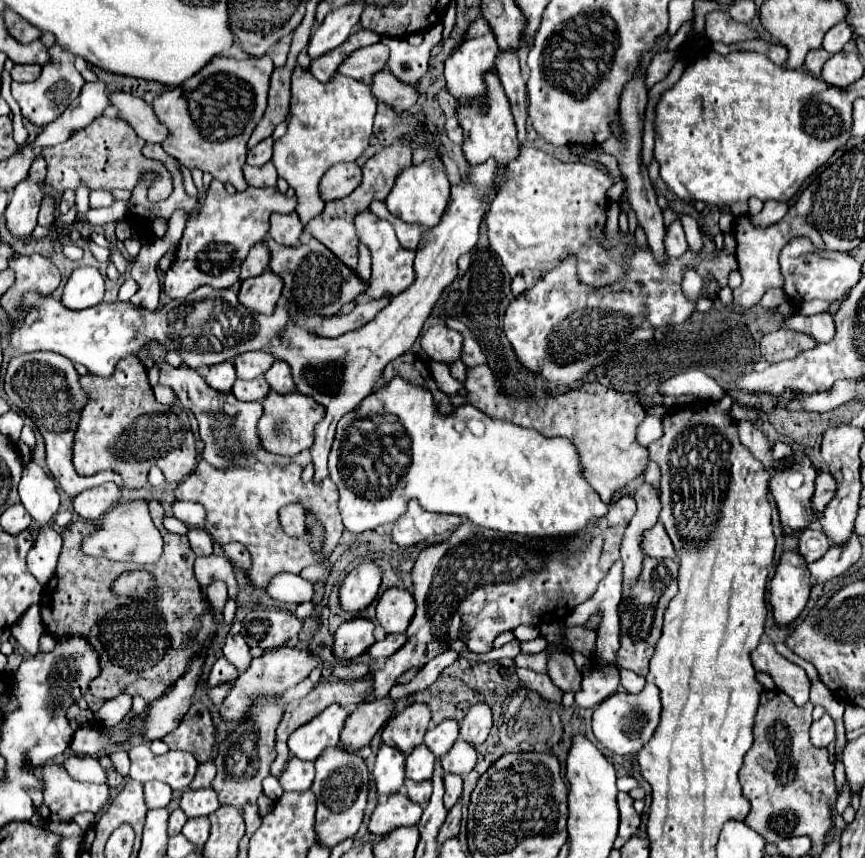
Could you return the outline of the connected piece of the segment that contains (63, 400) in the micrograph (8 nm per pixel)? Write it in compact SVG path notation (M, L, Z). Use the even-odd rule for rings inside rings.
M36 351L36 353L24 353L18 357L12 357L4 375L4 391L8 395L8 401L12 403L14 409L22 409L24 415L28 415L38 431L44 437L46 443L46 463L52 473L52 477L60 483L60 487L70 495L76 497L78 493L96 487L106 481L116 481L118 477L118 487L122 489L124 481L120 473L116 475L114 471L100 471L98 475L92 477L82 477L74 471L72 465L72 443L74 443L74 433L78 429L80 413L88 403L88 393L80 385L80 375L76 373L72 361L66 357L60 357L56 353L48 351Z

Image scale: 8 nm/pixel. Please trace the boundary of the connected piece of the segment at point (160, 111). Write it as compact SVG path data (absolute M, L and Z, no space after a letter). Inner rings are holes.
M266 55L250 61L218 57L182 85L162 93L152 105L158 121L168 129L162 149L188 169L210 173L214 179L234 185L236 191L248 189L242 175L248 151L246 143L252 129L264 115L264 105L268 99L266 83L270 81L272 71L274 63Z

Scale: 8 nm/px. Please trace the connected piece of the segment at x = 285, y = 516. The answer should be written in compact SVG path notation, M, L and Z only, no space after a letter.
M298 503L286 505L284 509L280 509L280 525L284 533L292 539L300 539L304 535L304 517L306 517L306 511Z

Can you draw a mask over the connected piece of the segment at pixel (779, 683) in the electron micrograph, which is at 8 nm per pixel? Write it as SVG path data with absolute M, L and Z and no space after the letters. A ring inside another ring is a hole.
M764 639L756 651L752 653L752 661L754 667L759 672L768 673L774 680L776 687L784 693L788 693L796 705L804 705L808 701L810 695L810 679L806 677L804 669L800 669L798 665L786 661L774 647L774 643L770 643L768 639Z

